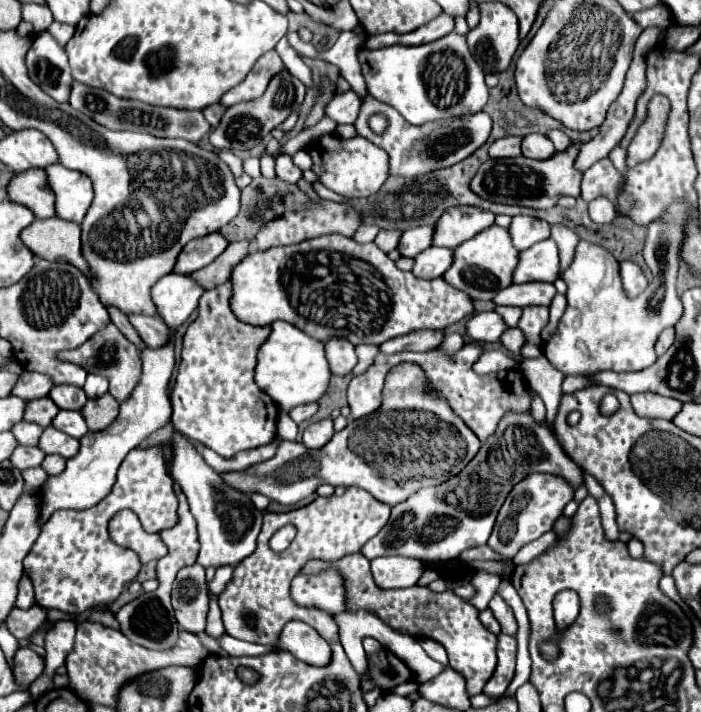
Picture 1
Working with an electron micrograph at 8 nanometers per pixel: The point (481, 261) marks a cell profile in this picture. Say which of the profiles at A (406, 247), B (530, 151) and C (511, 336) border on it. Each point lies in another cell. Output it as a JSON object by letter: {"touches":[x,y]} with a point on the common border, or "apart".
{"A":"apart","B":"apart","C":"apart"}

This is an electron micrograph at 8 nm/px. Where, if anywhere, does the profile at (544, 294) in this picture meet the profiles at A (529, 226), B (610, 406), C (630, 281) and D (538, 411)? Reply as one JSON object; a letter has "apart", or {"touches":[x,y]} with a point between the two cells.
{"A":"apart","B":"apart","C":"apart","D":"apart"}

